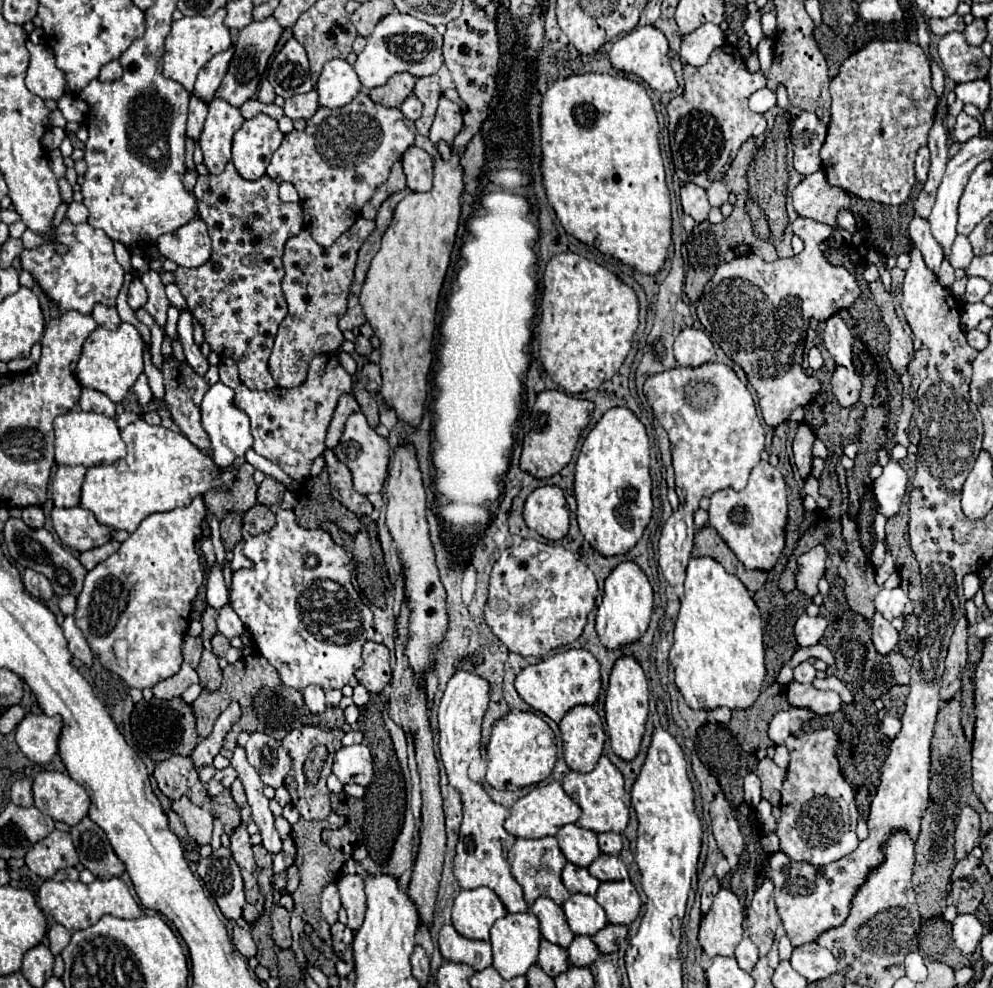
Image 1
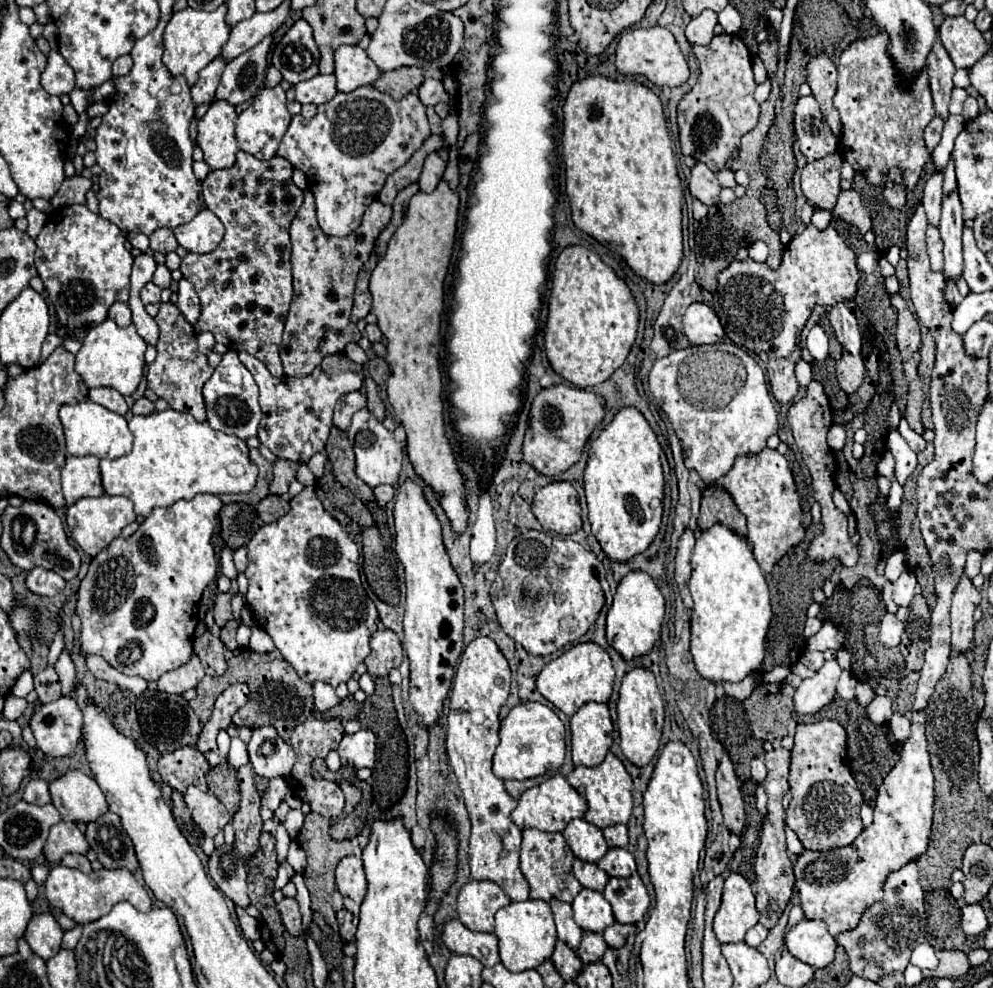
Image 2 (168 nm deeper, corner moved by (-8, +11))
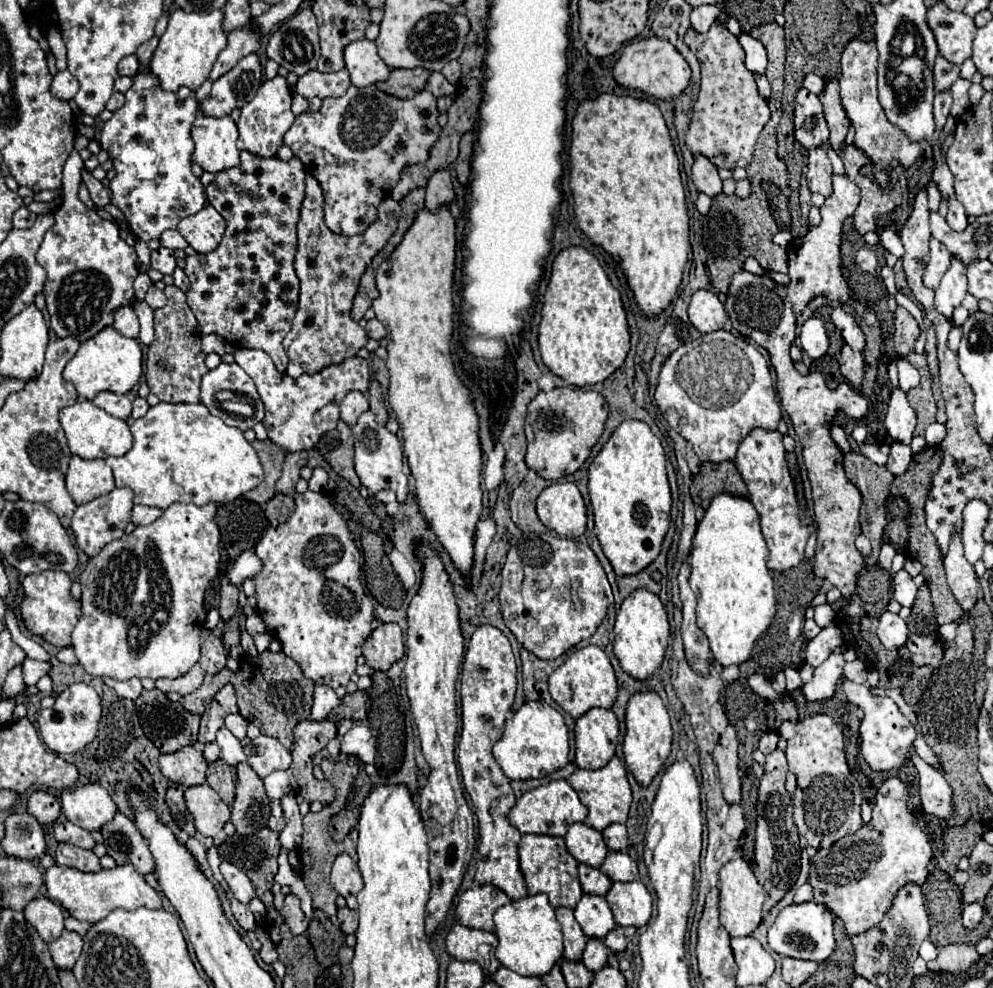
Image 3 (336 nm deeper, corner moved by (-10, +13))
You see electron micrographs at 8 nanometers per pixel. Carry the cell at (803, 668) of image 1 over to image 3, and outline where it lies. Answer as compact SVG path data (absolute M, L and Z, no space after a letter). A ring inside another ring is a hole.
M836 625L824 627L814 639L808 641L804 659L806 659L808 665L818 667L840 645L844 645L844 633L840 631L840 627L836 627Z

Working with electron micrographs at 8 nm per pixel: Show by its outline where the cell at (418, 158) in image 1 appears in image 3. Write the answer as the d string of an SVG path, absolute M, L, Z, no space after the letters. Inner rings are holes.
M436 171L426 187L426 209L436 213L442 205L450 205L454 201L454 187L448 171Z

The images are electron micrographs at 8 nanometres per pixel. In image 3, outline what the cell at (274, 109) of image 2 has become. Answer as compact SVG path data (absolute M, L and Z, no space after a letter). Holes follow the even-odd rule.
M276 75L274 79L264 81L260 85L256 97L240 109L240 119L236 121L238 131L240 131L238 149L250 151L260 157L274 157L276 151L284 145L284 133L294 123L294 113L290 109L290 103L292 103L292 93L282 75Z

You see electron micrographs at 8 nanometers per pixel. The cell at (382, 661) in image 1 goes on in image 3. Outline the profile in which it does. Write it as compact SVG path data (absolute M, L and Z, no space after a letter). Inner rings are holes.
M382 623L362 645L366 665L378 671L388 671L394 661L404 655L404 637L396 623Z

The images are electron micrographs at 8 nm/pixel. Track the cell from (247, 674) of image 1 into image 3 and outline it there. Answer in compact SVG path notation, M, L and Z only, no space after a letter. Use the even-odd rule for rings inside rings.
M264 651L260 653L258 659L244 657L240 663L240 671L232 673L228 667L220 669L216 675L206 675L204 683L200 689L194 693L182 697L182 705L192 711L192 713L204 713L218 689L222 689L226 683L232 683L236 693L238 693L238 707L240 713L254 723L260 733L276 737L288 751L292 749L292 729L308 719L310 709L312 709L312 693L314 693L314 681L306 679L302 669L298 667L296 661L286 657L282 651L280 653L270 653ZM250 675L250 679L248 679Z

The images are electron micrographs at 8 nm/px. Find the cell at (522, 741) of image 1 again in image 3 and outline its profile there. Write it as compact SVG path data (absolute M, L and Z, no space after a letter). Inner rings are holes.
M526 701L510 719L506 719L504 735L494 745L494 757L510 781L540 779L568 763L568 727L564 717L542 701Z

